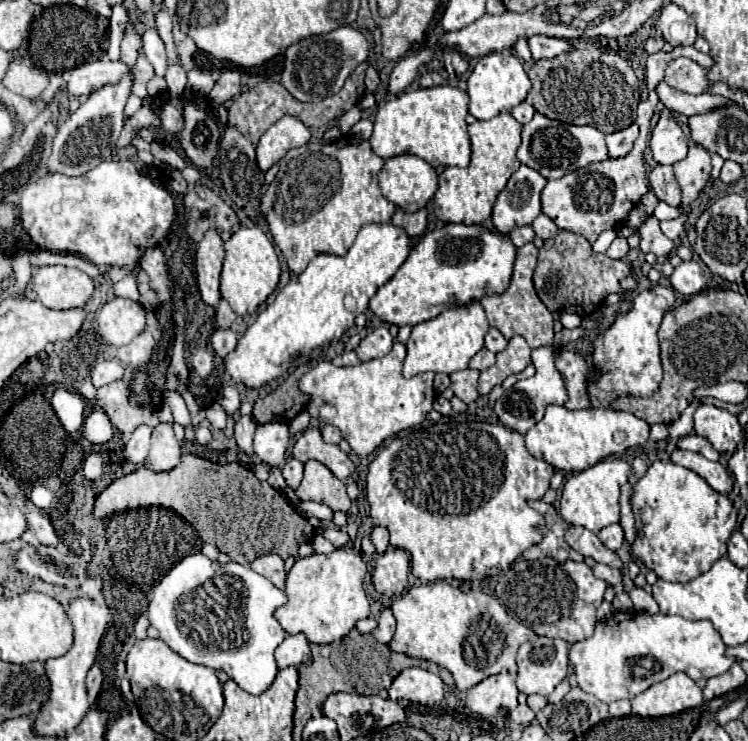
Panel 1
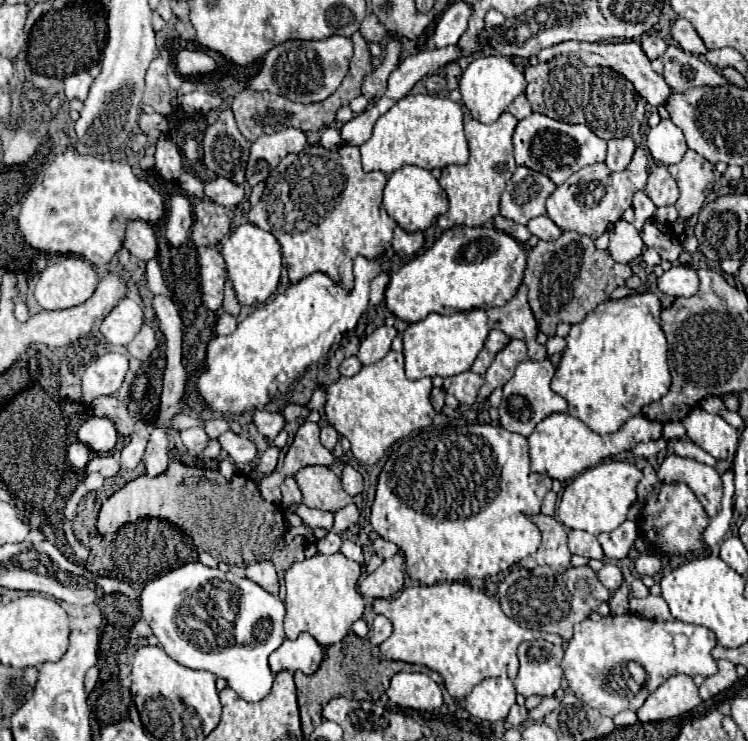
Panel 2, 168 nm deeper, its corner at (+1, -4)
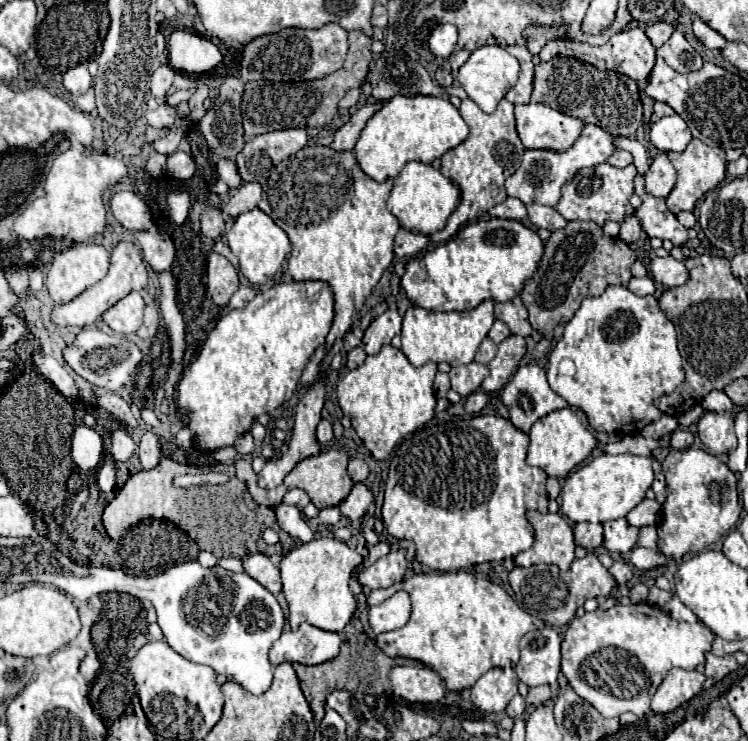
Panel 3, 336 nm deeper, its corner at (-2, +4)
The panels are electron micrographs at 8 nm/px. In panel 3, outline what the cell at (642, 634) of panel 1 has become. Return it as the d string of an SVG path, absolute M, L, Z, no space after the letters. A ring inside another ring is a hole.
M616 604L614 608L610 610L594 610L594 612L586 612L582 618L574 618L568 628L566 628L566 634L564 634L564 640L562 640L562 674L566 676L568 684L574 688L574 692L584 698L586 702L590 702L604 718L616 718L624 712L632 712L636 716L644 716L648 710L650 710L650 700L656 692L656 688L662 684L662 680L666 678L670 668L686 668L686 670L694 670L698 664L704 664L704 654L710 650L712 646L712 640L714 640L714 634L710 632L710 628L706 628L702 622L696 622L696 624L688 624L688 622L678 622L674 618L670 618L664 610L656 608L656 606L650 606L650 604L628 604L628 606L622 606L622 604Z

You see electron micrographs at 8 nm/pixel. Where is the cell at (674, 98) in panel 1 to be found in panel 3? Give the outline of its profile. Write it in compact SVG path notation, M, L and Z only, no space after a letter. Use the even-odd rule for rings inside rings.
M628 30L628 32L620 32L620 34L612 36L602 46L588 46L588 44L580 44L580 42L572 42L572 40L548 40L540 52L540 60L544 62L544 60L552 60L552 56L572 56L572 58L592 64L598 70L620 72L620 74L644 84L654 66L654 58L656 58L654 52L656 52L656 48L652 46L652 42L644 34L644 30Z

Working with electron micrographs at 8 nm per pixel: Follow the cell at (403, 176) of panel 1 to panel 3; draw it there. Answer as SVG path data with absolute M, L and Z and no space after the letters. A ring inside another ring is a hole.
M408 162L402 172L394 178L394 188L388 198L388 210L398 218L402 228L410 232L424 232L430 236L446 226L446 220L460 204L460 190L458 186L446 178L440 170L432 168L430 164L422 162Z

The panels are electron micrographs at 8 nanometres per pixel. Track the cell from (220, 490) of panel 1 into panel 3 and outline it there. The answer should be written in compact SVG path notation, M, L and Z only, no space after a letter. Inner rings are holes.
M162 458L160 464L152 470L140 470L128 478L118 496L104 510L104 528L110 538L118 540L124 532L140 520L156 518L170 520L180 530L184 530L200 550L212 552L218 556L241 558L256 553L284 554L280 544L268 545L260 536L267 528L277 528L276 514L273 508L254 504L252 496L246 490L246 484L238 478L232 478L220 486L190 486L190 488L174 488L174 466L178 466L172 458Z

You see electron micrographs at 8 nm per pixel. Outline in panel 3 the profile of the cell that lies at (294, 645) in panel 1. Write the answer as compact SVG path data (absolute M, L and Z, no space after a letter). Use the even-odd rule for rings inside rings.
M300 624L296 632L284 630L282 636L270 648L270 662L278 666L282 662L298 664L322 664L338 656L340 652L340 634L326 632L310 624Z

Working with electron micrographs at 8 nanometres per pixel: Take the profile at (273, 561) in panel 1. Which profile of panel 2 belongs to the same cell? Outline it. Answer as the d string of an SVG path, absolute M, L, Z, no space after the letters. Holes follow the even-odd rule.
M257 562L247 566L245 570L247 578L257 582L261 588L265 588L271 594L279 594L279 578L275 572L275 566L271 562Z

